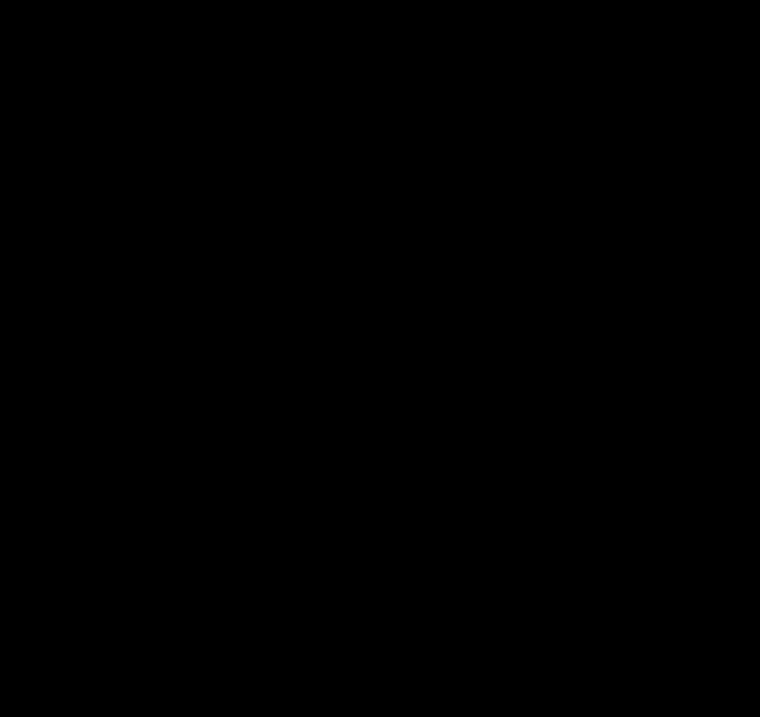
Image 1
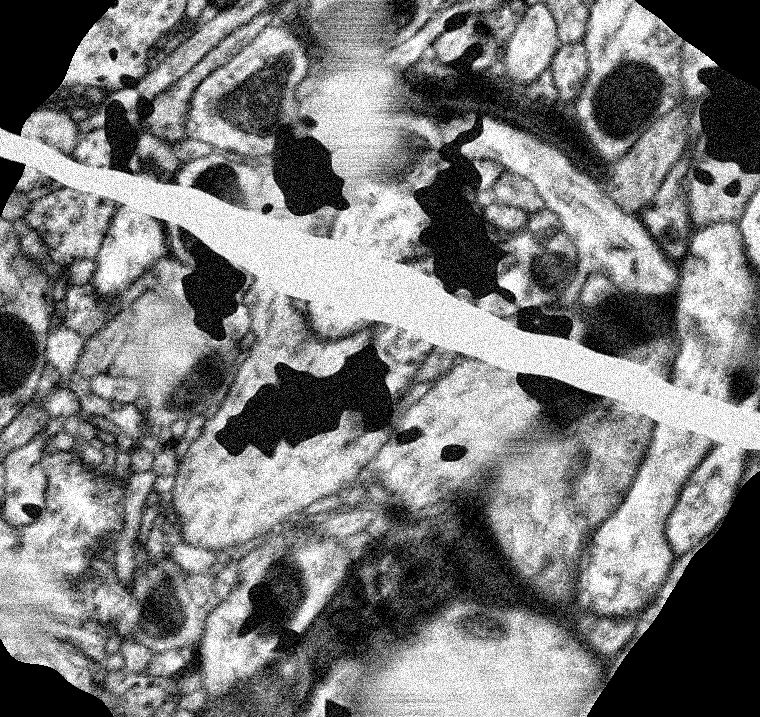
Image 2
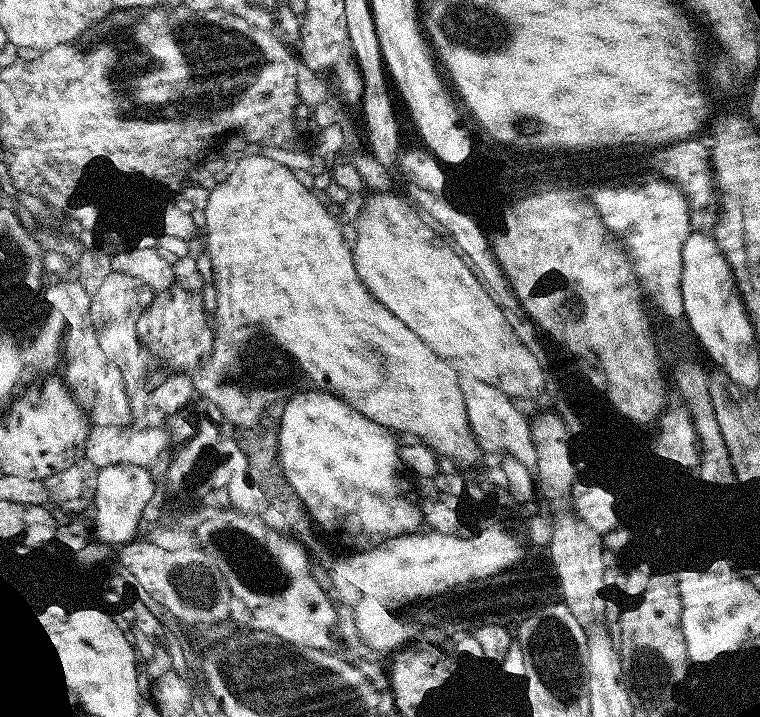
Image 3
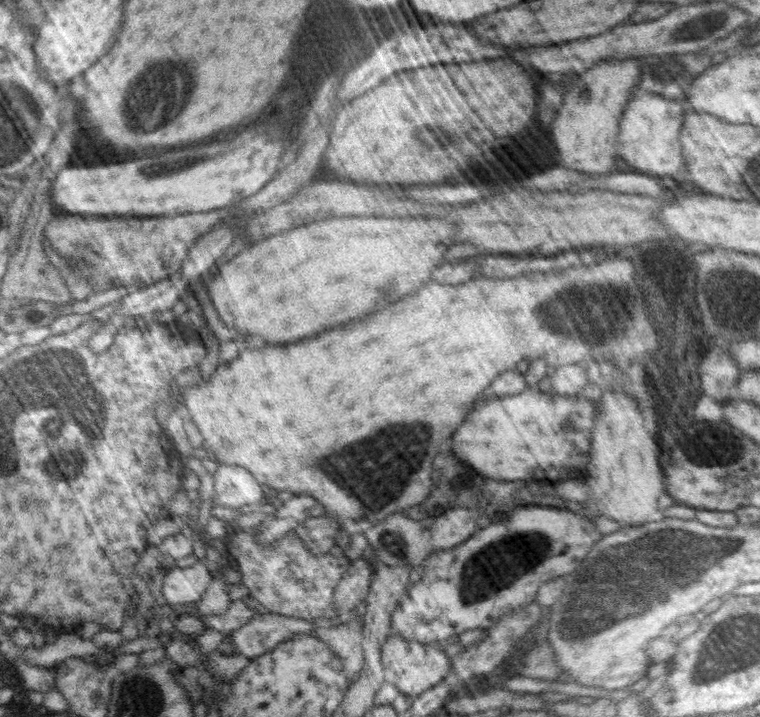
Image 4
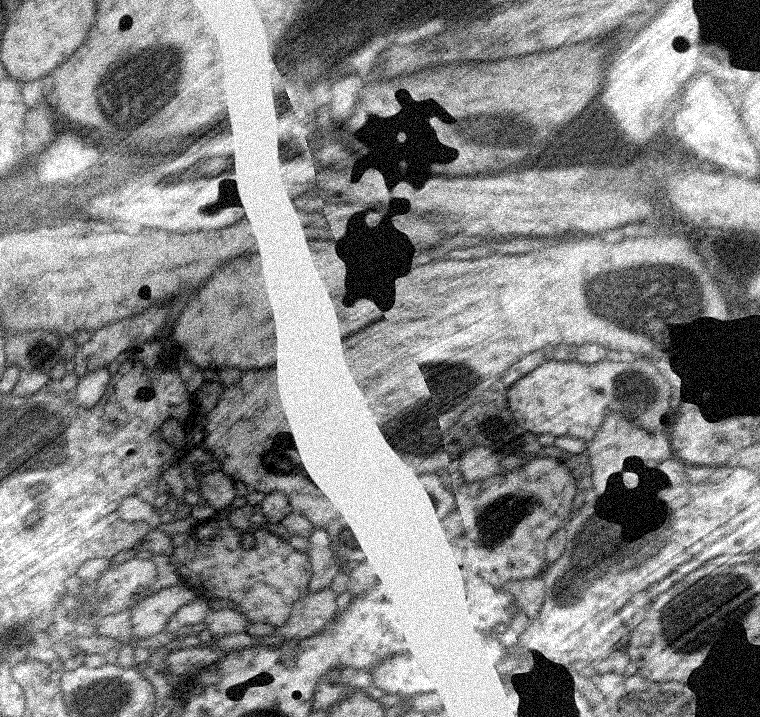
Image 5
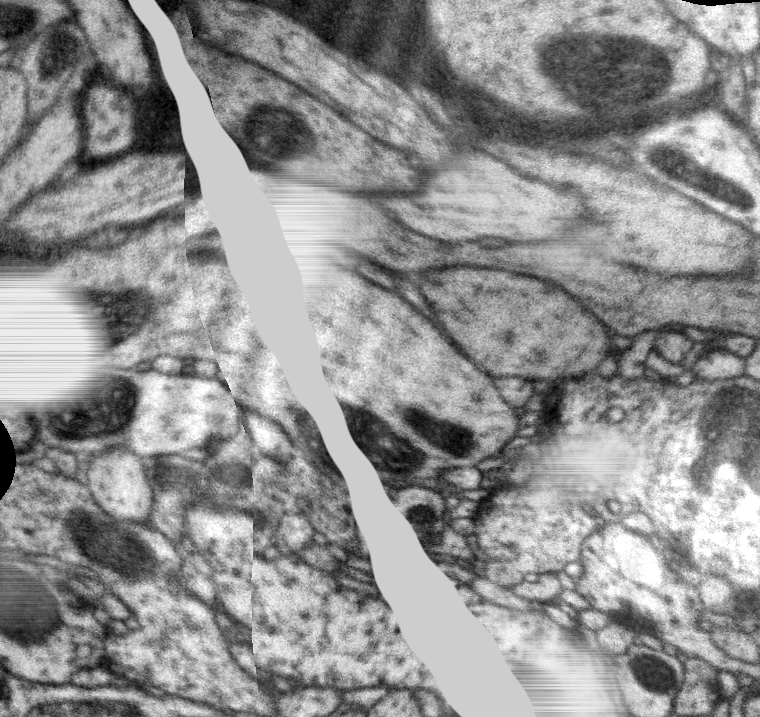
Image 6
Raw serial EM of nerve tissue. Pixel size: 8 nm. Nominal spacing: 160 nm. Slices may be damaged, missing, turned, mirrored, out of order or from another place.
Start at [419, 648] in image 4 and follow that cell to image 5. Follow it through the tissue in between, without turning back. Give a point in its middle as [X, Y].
[404, 675]

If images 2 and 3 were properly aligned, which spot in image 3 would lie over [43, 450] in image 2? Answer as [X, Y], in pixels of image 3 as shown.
[52, 187]

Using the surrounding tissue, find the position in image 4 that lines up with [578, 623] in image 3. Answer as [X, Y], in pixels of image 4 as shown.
[695, 242]

